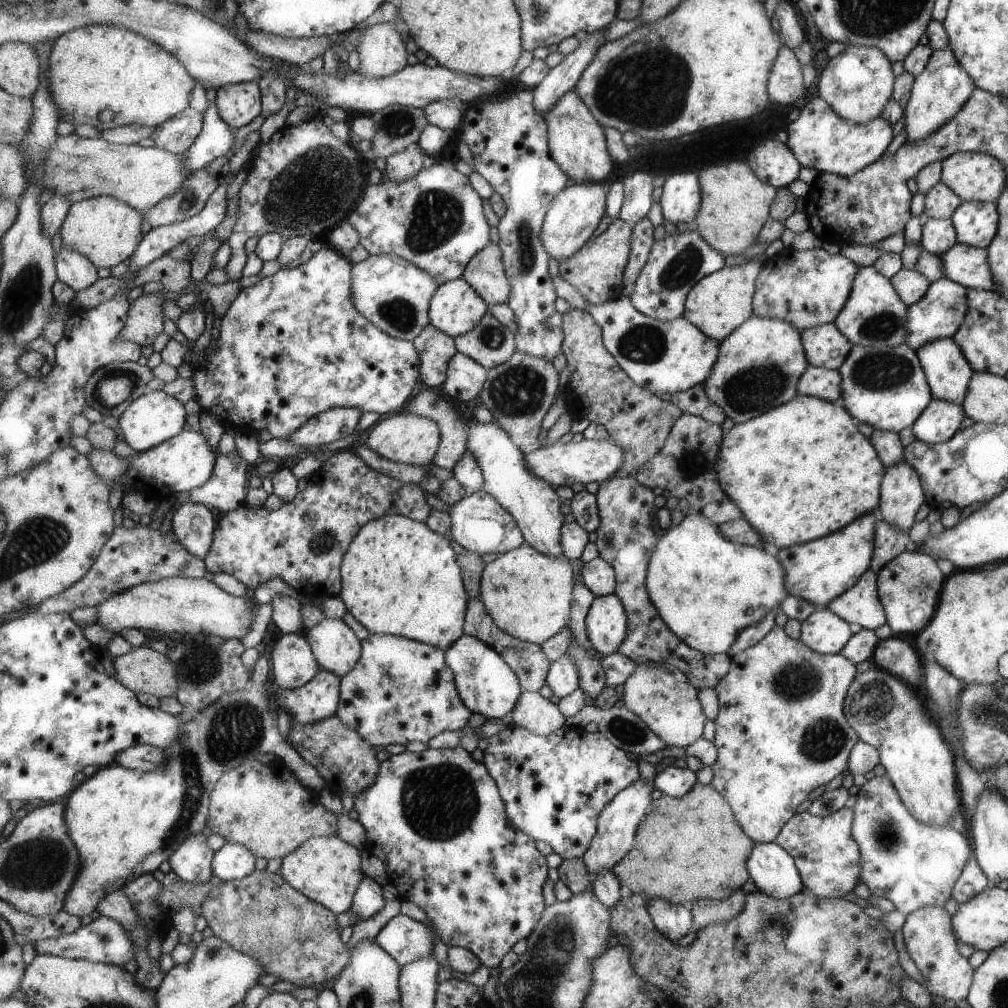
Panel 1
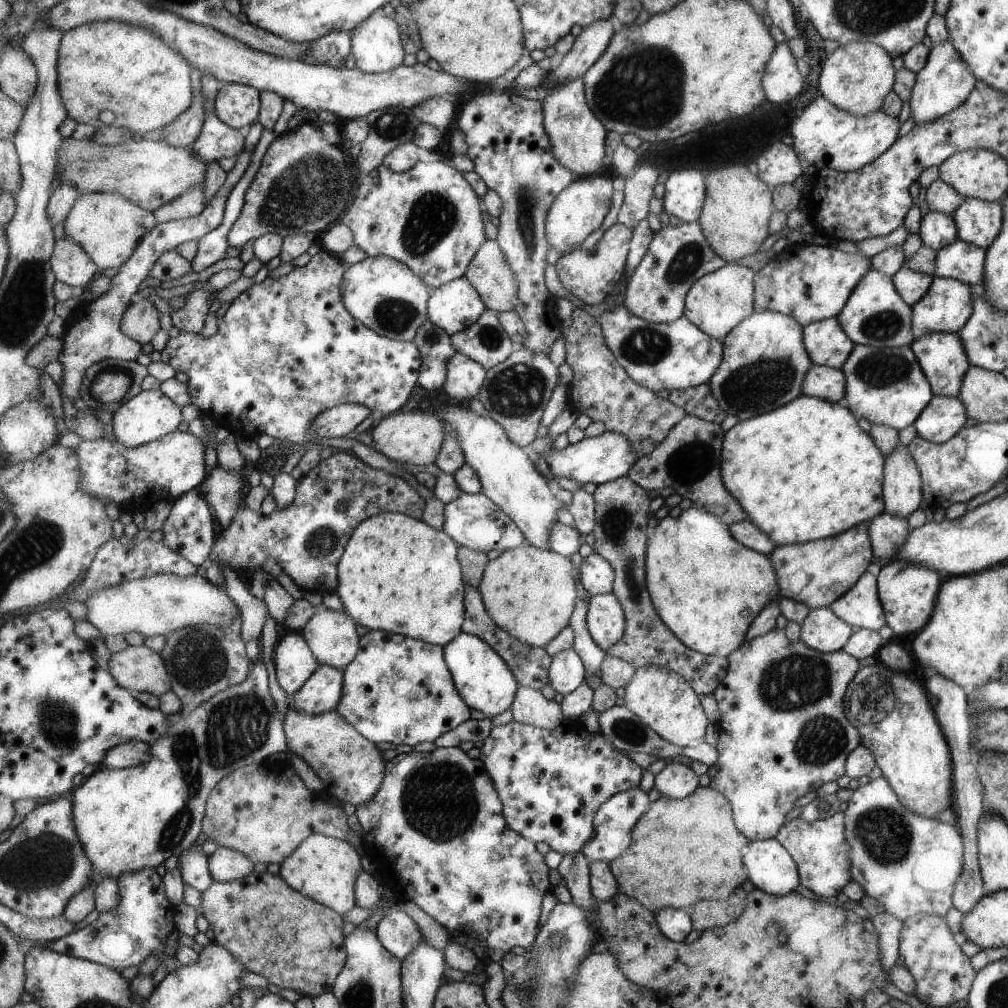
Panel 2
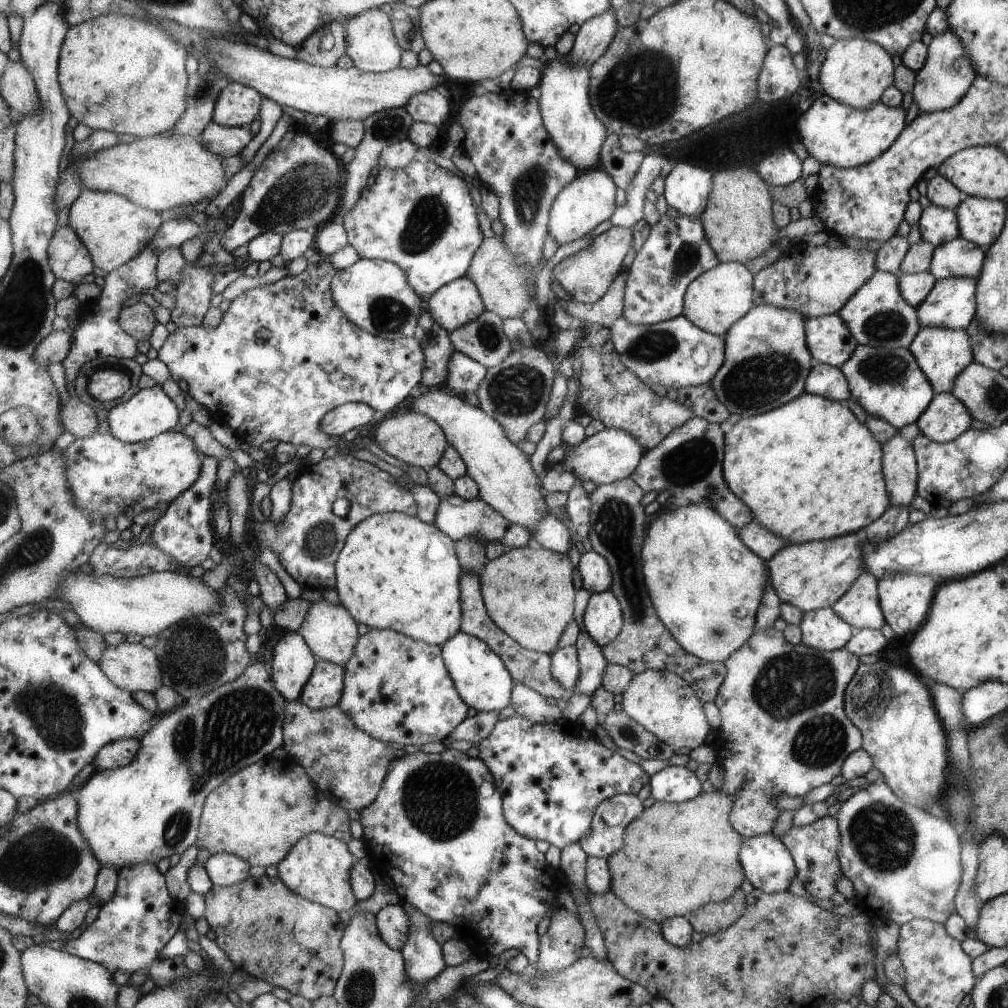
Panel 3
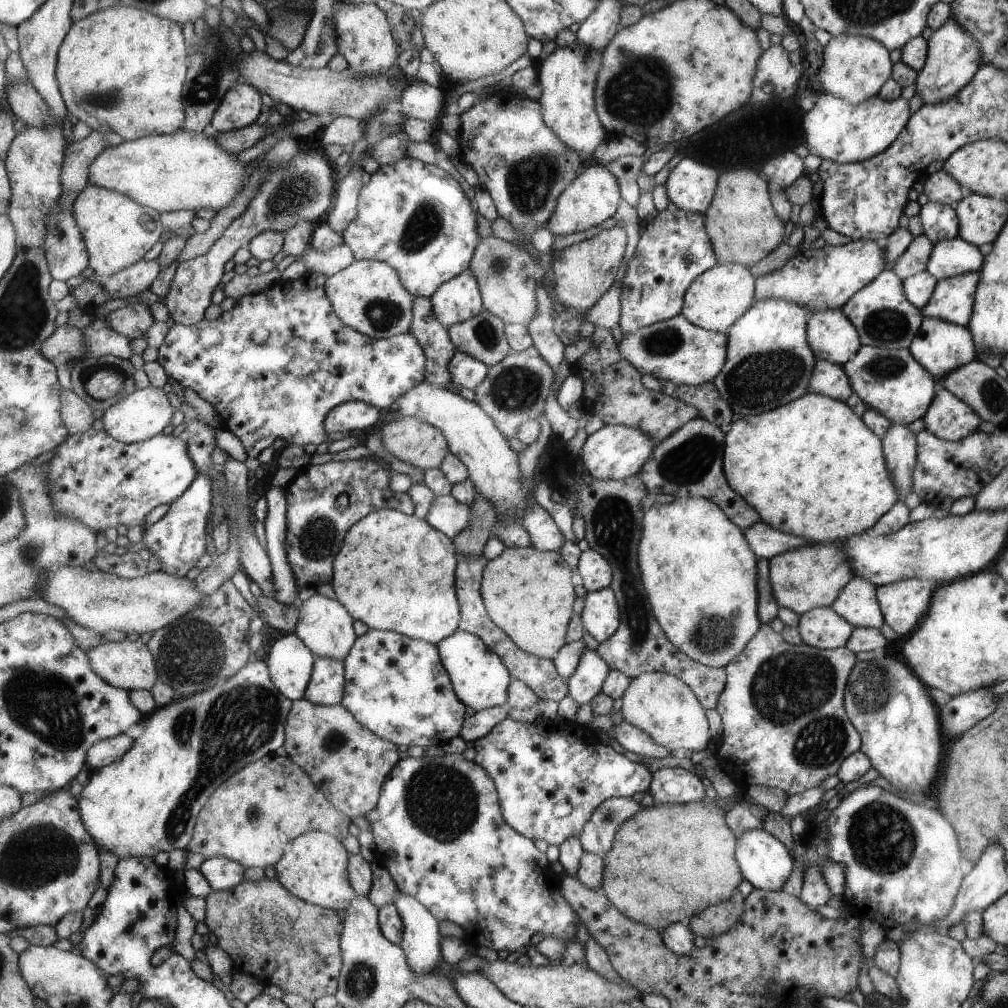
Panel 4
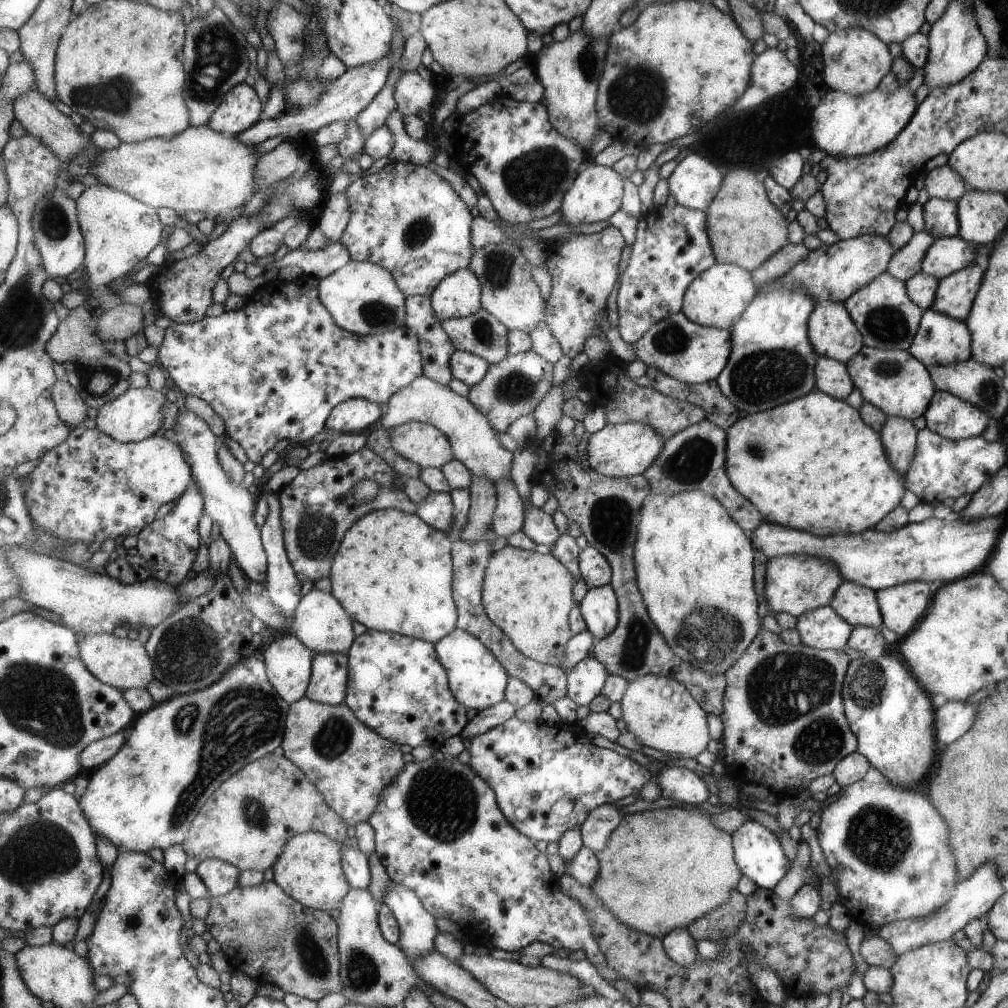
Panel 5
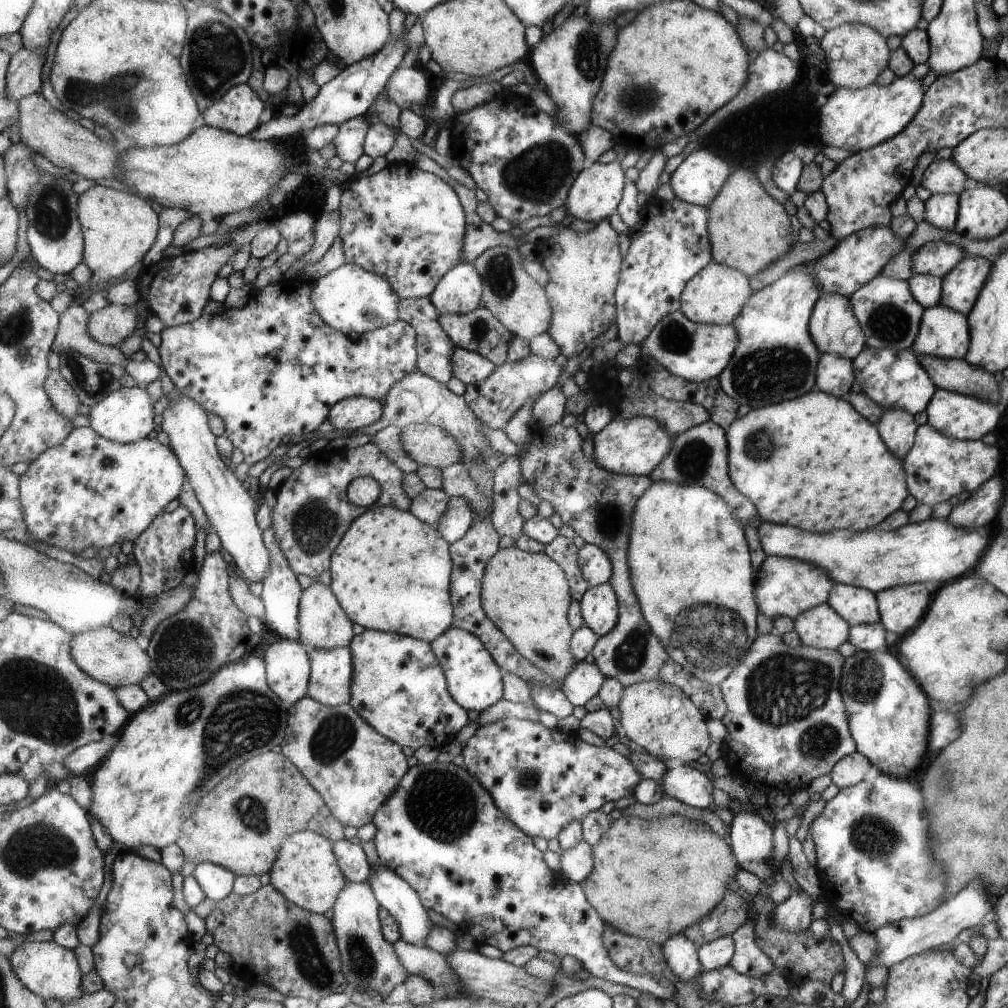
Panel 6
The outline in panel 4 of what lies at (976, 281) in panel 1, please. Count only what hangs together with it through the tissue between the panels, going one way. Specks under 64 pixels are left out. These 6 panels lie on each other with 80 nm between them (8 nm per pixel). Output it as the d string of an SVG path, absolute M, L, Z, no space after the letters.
M958 236L933 244L925 271L939 281L980 270L983 261L984 257L978 248Z

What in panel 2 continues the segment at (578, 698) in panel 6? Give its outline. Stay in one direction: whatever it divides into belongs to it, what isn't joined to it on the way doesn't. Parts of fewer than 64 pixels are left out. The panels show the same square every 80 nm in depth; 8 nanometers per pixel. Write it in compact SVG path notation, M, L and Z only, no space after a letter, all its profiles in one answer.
M588 594L585 600L577 599L576 609L573 611L570 622L576 632L574 649L583 659L588 674L587 682L591 677L601 673L603 661L607 656L606 652L595 642L588 627L587 615L591 598L592 595Z

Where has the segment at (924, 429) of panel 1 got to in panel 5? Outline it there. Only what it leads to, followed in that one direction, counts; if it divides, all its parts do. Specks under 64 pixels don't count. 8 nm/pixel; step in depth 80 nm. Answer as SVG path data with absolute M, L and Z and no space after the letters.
M939 390L933 394L923 416L928 430L948 440L981 435L989 418L981 408Z

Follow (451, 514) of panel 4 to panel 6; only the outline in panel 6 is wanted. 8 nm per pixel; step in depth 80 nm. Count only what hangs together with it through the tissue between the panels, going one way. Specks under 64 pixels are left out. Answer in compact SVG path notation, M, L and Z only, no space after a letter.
M425 488L412 499L410 512L422 522L437 527L441 516L447 512L447 506L452 498L443 489Z

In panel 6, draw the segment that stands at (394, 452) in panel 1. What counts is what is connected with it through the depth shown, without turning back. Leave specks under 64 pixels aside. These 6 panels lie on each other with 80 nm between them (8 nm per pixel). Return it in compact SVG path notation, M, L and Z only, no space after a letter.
M417 423L403 429L403 448L421 466L445 470L464 462L465 448L449 430L428 423Z

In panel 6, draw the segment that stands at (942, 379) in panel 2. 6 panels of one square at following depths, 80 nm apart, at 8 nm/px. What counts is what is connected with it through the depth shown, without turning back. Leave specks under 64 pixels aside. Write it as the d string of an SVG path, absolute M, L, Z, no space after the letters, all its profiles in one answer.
M941 304L924 308L911 352L962 360L971 345L968 316Z

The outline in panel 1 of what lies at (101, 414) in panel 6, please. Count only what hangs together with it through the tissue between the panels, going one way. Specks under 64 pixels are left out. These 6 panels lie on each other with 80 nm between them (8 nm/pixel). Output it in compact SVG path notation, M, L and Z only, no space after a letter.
M149 390L135 402L131 402L131 406L122 415L118 427L123 433L125 442L133 450L145 452L145 450L151 450L153 446L184 432L185 424L187 424L187 410L177 397L169 396L163 390L154 392Z

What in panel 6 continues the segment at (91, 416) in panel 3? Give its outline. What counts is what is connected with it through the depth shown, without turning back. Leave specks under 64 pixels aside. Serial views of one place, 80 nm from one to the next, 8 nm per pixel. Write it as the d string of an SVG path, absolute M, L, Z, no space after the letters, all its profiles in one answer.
M53 370L52 374L49 374L49 378L45 380L45 390L48 391L49 398L52 399L57 410L65 414L67 418L73 420L79 415L79 406L82 403L73 386L60 374L59 370Z

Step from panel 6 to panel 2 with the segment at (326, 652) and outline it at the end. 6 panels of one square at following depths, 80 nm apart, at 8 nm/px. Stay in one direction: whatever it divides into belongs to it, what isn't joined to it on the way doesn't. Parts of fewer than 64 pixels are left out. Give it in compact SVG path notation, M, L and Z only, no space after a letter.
M320 664L303 688L289 698L289 702L296 711L322 715L338 708L343 693L344 671Z

